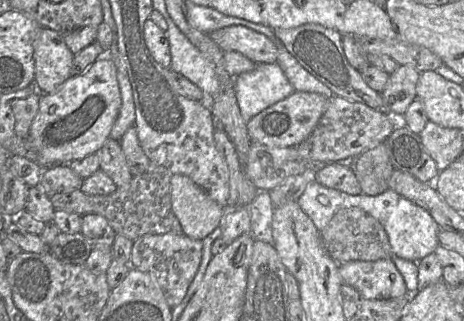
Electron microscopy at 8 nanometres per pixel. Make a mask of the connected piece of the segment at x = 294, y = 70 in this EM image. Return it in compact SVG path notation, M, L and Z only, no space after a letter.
M245 20L245 27L267 36L277 45L278 57L276 63L281 67L295 91L319 93L327 98L334 96L333 92L325 84L309 73L288 52L283 43L274 35L273 29L248 20Z

